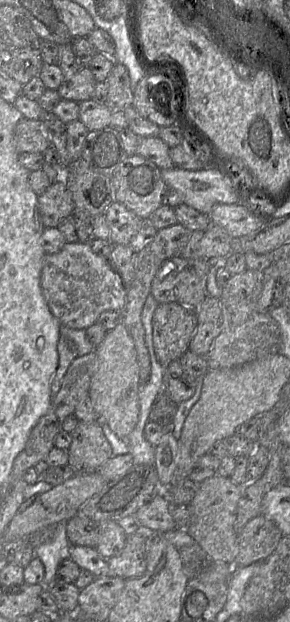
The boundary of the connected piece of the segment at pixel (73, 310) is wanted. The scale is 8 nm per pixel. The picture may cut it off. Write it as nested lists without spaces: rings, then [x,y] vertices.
[[[66,242],[55,254],[46,254],[41,271],[41,289],[51,313],[60,324],[87,329],[104,311],[120,312],[126,303],[126,287],[107,258],[95,254],[90,244]]]

